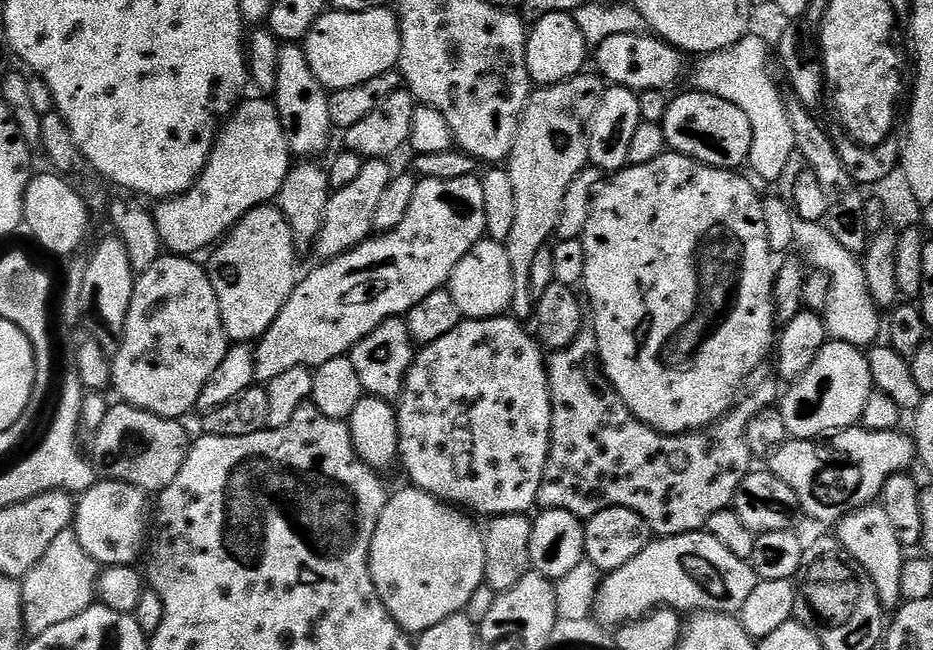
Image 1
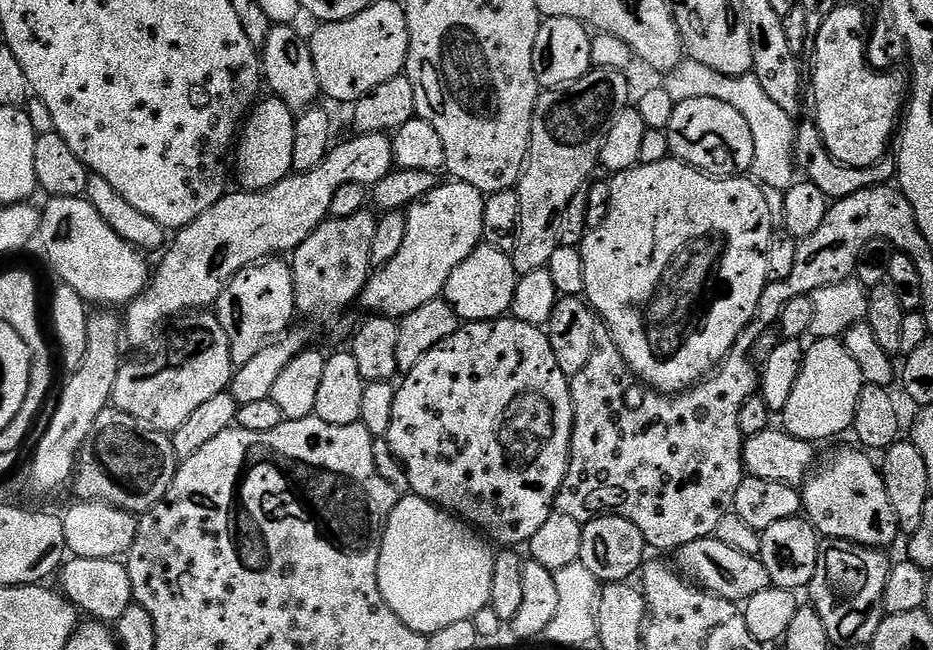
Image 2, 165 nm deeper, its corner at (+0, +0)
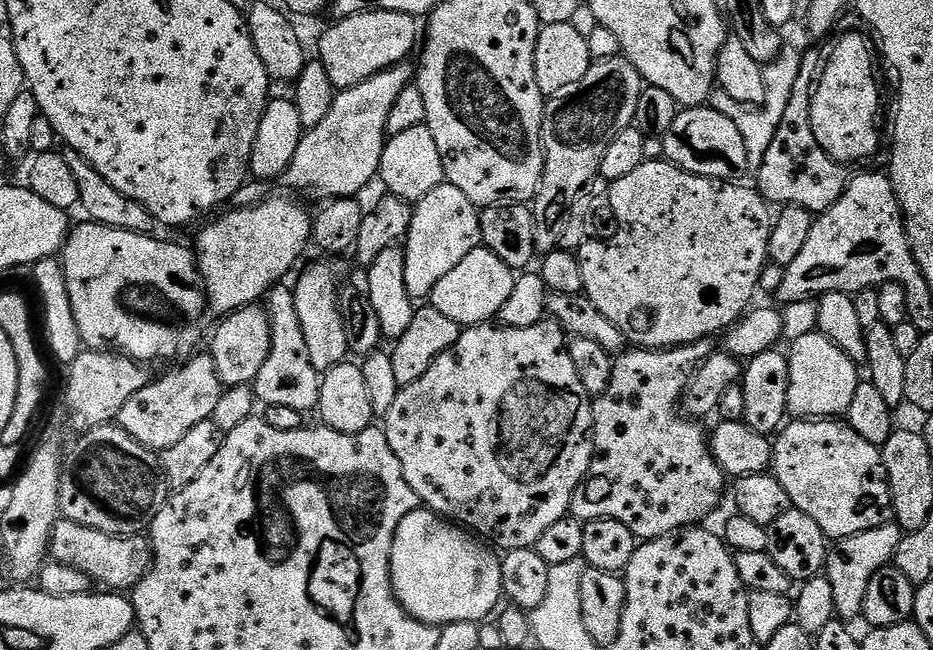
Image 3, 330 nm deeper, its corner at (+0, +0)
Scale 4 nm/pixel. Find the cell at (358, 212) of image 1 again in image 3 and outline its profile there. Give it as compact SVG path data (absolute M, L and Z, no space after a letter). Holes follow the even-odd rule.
M312 264L294 284L294 306L298 310L298 322L302 322L302 334L306 338L306 351L310 353L310 366L318 373L329 372L334 366L349 359L346 330L340 313L340 293L336 284L336 272L328 264Z

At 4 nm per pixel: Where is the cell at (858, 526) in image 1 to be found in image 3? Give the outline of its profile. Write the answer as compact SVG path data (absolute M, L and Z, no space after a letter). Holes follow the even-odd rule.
M796 418L785 423L772 445L770 472L790 494L792 508L814 518L833 541L880 528L892 516L883 451L839 419Z

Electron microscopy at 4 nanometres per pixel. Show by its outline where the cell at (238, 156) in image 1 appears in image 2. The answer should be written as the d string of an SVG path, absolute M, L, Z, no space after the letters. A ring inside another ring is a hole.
M275 98L267 99L261 99L249 111L238 136L238 147L234 152L234 172L235 175L236 172L240 175L239 187L249 192L260 192L264 188L274 186L285 180L292 172L297 113L291 112L286 102Z

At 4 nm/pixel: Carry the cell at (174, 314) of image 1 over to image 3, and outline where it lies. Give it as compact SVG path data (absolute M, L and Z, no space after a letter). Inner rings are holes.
M197 354L181 368L184 368L181 372L172 372L153 384L152 381L145 383L137 392L131 393L118 417L120 428L126 430L130 438L142 442L142 446L157 454L175 446L193 426L198 426L198 422L211 420L214 406L218 406L222 385L211 355Z

